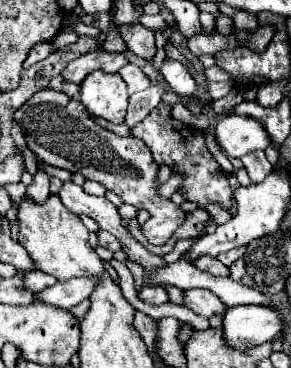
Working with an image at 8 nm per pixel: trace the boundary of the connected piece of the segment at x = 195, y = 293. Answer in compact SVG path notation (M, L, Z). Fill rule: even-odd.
M185 290L185 306L203 318L211 318L225 310L225 304L209 290Z

